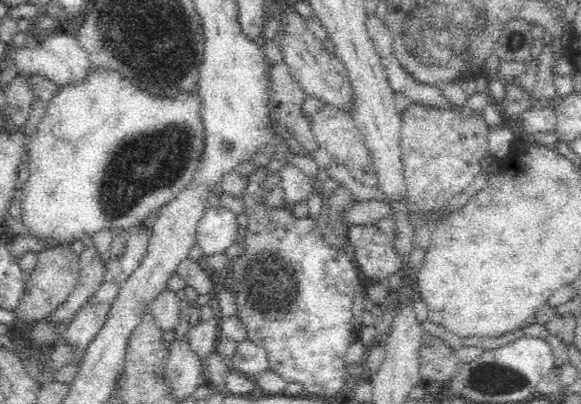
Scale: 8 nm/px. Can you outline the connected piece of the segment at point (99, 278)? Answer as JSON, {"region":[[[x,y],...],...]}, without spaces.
{"region":[[[86,246],[79,257],[81,277],[71,297],[67,299],[53,315],[48,317],[51,324],[72,319],[80,308],[89,300],[101,286],[106,273],[106,263],[98,255],[95,246]]]}

